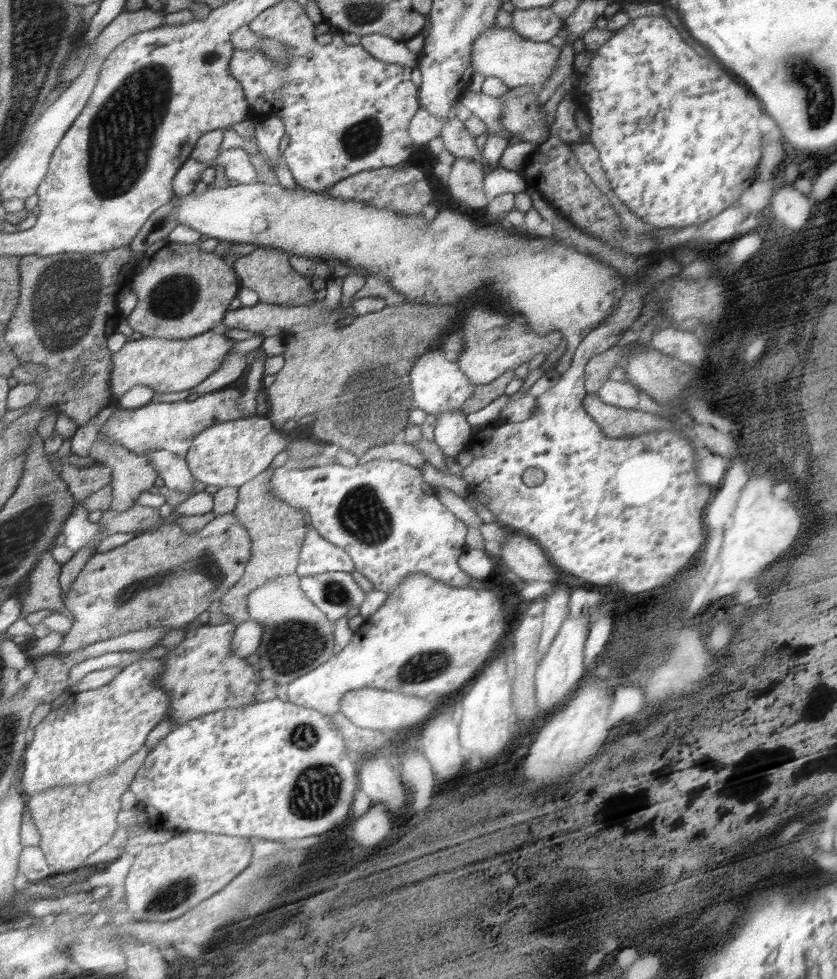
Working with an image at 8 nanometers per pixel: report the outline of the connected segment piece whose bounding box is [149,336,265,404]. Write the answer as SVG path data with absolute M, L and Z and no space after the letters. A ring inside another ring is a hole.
M255 336L251 340L237 342L235 344L237 354L229 356L229 360L215 374L211 374L205 382L201 382L201 386L191 388L191 390L183 390L183 392L165 392L165 394L155 392L155 396L151 398L149 404L153 404L153 402L169 402L171 404L171 402L181 402L181 400L185 400L187 396L191 396L195 392L199 396L207 396L207 394L215 394L215 392L223 392L223 390L231 388L241 378L241 374L245 372L245 368L249 368L249 366L245 366L245 356L249 352L261 350L263 340L265 340L265 336Z

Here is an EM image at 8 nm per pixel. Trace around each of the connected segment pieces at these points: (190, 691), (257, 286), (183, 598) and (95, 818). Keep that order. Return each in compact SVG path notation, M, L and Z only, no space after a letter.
M225 622L219 626L203 624L201 628L187 630L187 640L179 644L173 652L167 652L167 668L161 678L161 686L169 690L173 700L169 718L187 724L195 718L225 708L243 708L257 702L257 692L261 686L259 672L249 660L233 654L237 628L239 626L235 622Z
M263 246L255 250L253 254L247 254L237 260L235 264L237 278L241 280L243 288L253 288L261 296L261 304L279 304L279 306L305 306L313 304L313 300L321 298L319 292L313 292L311 282L295 272L289 262L289 254L283 248L273 248L273 246Z
M235 512L215 516L201 532L187 534L175 522L167 522L155 532L143 534L123 546L117 546L109 552L95 554L85 570L79 574L77 584L69 592L65 604L75 618L73 630L63 638L63 644L55 650L55 656L69 656L77 650L83 650L91 644L123 636L127 632L157 628L157 626L173 626L175 630L183 630L189 622L197 622L199 614L205 612L211 602L223 600L235 586L239 586L241 578L247 572L247 566L253 558L253 536L247 526L239 520Z
M149 746L139 750L135 756L131 756L125 764L121 764L111 776L97 778L89 786L57 786L53 790L45 790L41 794L35 794L29 800L29 810L33 814L35 824L39 826L43 840L41 850L45 852L49 864L53 866L53 872L65 874L83 868L85 860L89 860L91 854L95 854L101 846L109 844L109 840L115 836L115 830L119 826L117 814L121 812L121 798L125 792L131 790L131 784L141 770L141 766L147 762Z

